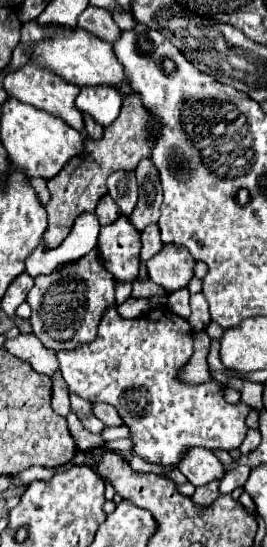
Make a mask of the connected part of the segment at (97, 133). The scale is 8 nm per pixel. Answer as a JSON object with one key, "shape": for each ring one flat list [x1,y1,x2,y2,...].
{"shape":[[88,114,84,116,84,126,86,126,86,130,84,130,86,138,92,138,92,140,100,140,102,138,104,128,100,124,96,124,92,118,88,118]]}

